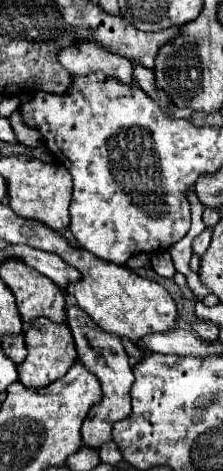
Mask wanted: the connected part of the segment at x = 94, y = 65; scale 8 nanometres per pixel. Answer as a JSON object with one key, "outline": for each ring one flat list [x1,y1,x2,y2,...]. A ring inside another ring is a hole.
{"outline":[[79,41,77,45,65,47,59,51,59,63,67,67,73,75,87,75,87,71,107,71,119,79,125,79,125,83,131,83,131,63,115,55,113,51,107,51,107,47,99,47,95,41]]}

